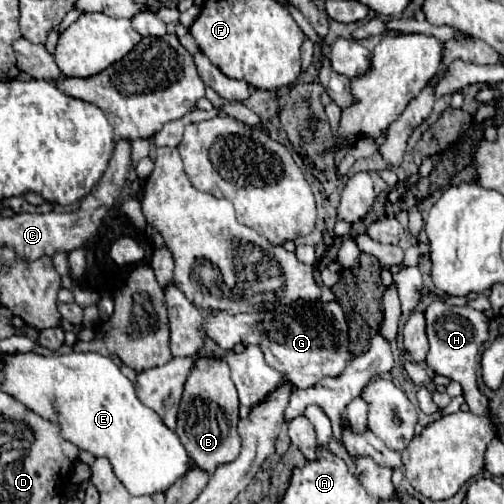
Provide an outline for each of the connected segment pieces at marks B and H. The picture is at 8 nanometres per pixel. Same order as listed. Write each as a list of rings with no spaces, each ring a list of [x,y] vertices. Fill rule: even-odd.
[[[199,355],[195,359],[193,371],[185,381],[175,433],[179,435],[187,453],[203,471],[213,473],[219,465],[237,459],[241,451],[237,421],[239,421],[239,399],[237,389],[229,377],[229,365],[219,357]]]
[[[433,301],[425,309],[427,317],[427,337],[429,337],[429,353],[427,353],[427,365],[437,373],[445,375],[453,381],[459,381],[465,391],[465,401],[471,413],[486,415],[489,411],[487,397],[481,393],[476,383],[477,355],[481,345],[487,341],[487,317],[485,313],[479,313],[471,307],[449,307],[443,301]]]

